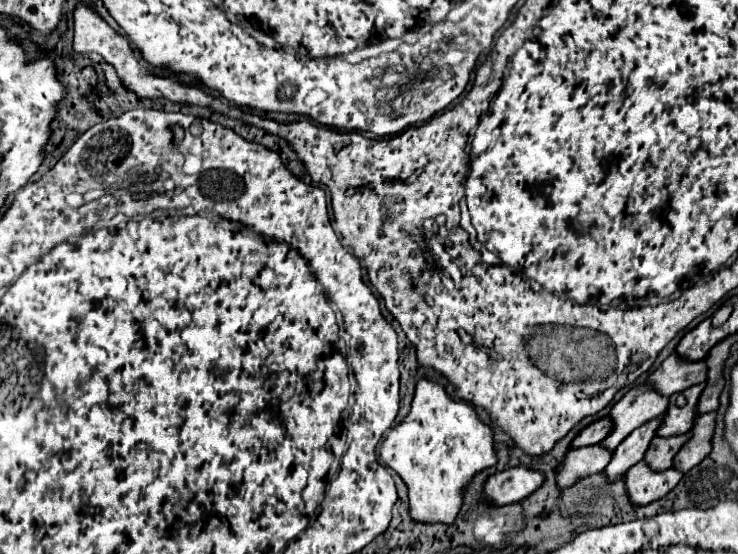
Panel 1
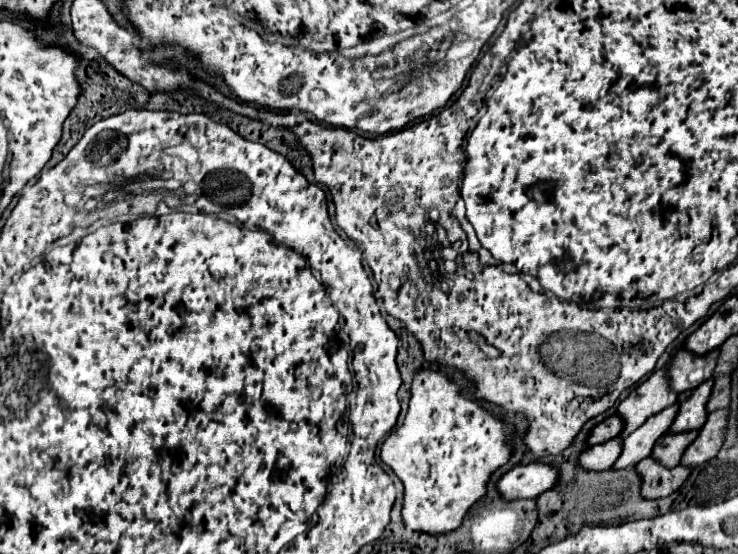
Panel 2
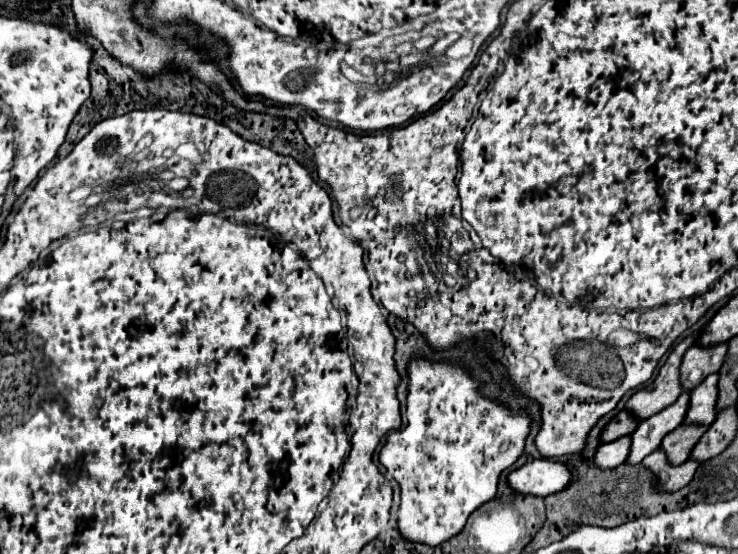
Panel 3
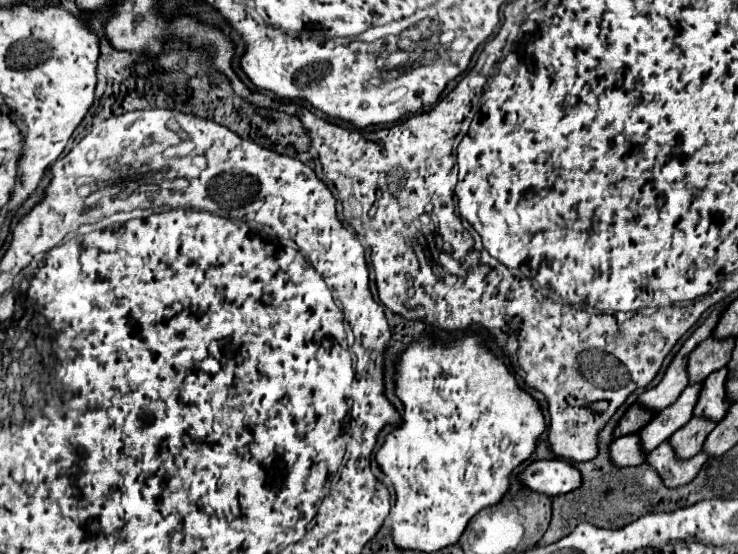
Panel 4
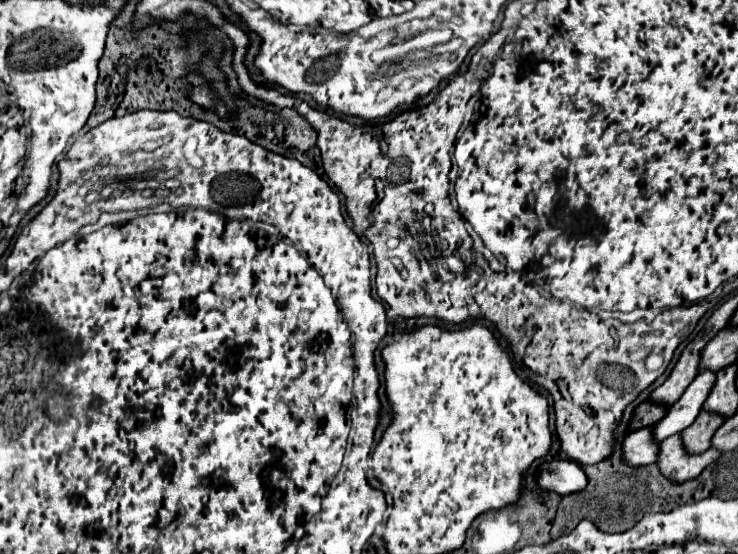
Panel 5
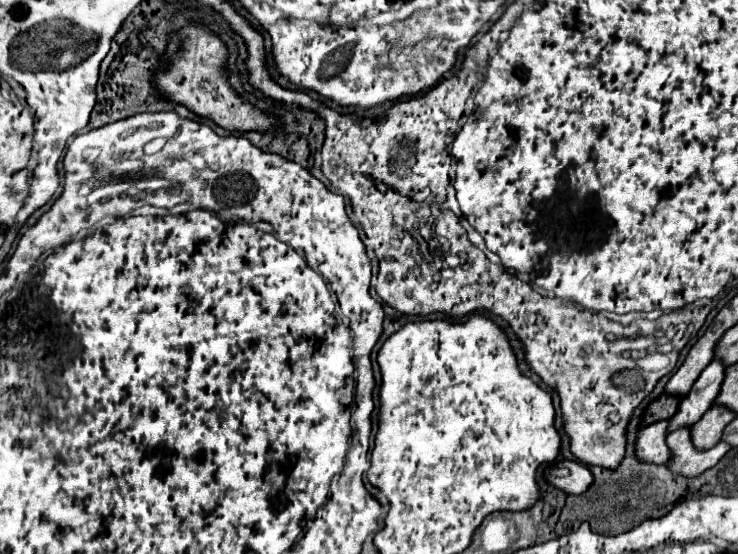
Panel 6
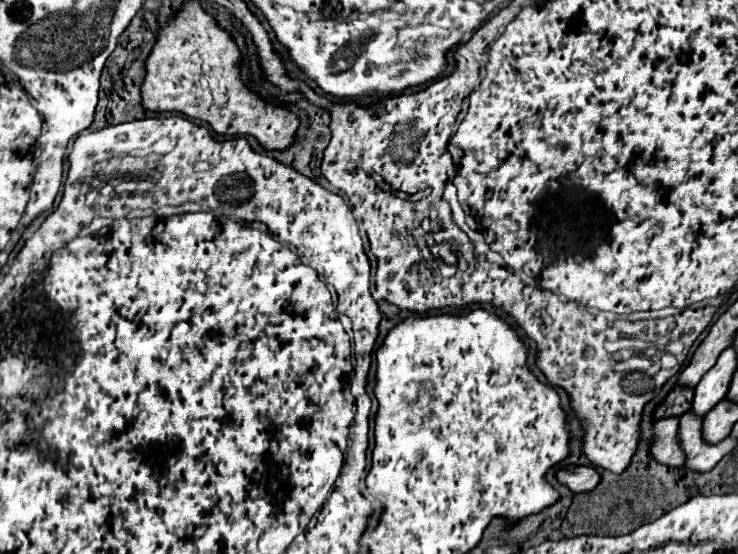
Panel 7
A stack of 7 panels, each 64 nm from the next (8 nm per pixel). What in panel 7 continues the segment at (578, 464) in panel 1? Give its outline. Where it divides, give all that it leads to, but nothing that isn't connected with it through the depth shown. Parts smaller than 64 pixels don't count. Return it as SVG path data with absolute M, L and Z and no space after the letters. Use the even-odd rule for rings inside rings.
M664 418L654 424L654 438L650 444L650 456L666 466L682 466L684 456L676 448L678 418Z

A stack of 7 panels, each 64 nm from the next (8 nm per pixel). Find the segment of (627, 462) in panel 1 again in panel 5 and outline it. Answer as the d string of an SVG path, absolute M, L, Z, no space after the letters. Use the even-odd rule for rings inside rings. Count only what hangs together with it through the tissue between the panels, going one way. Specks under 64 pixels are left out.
M700 372L680 396L680 400L668 406L664 418L652 426L652 438L656 442L662 442L672 434L682 432L696 420L702 410L700 404L704 404L704 396L708 396L708 388L712 388L712 376L714 372Z

